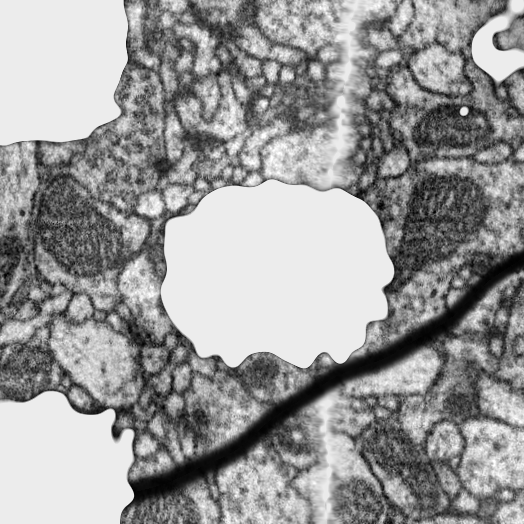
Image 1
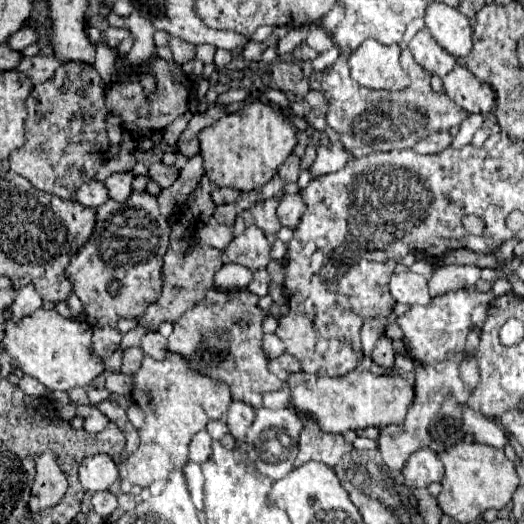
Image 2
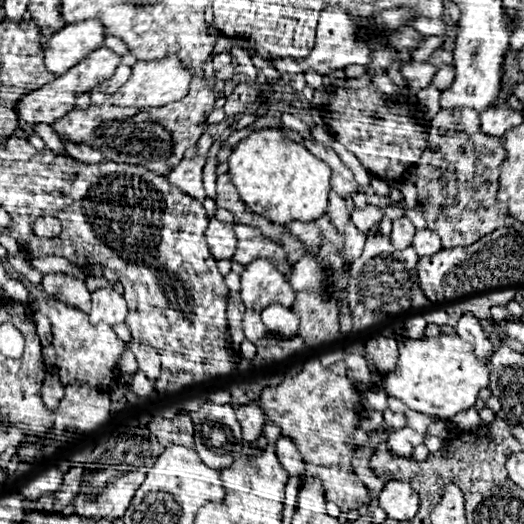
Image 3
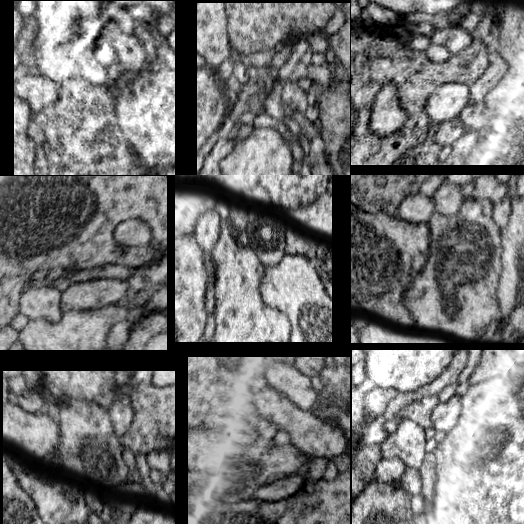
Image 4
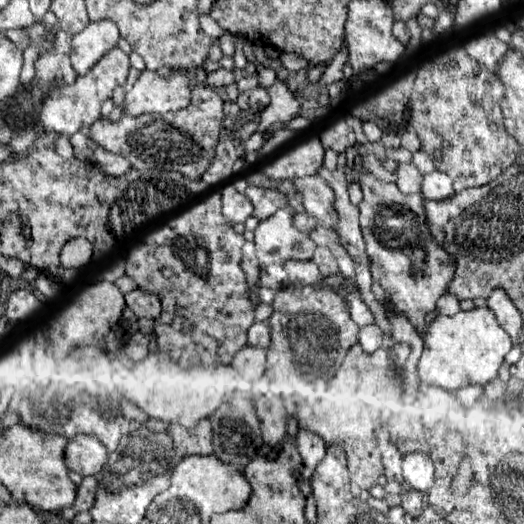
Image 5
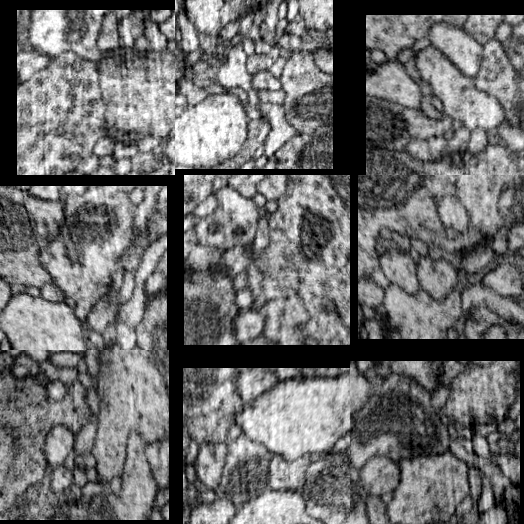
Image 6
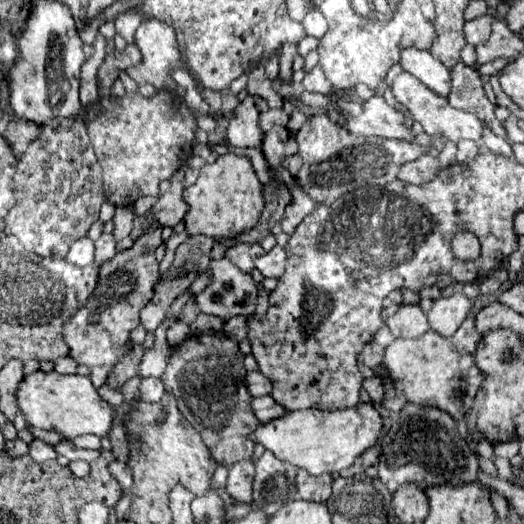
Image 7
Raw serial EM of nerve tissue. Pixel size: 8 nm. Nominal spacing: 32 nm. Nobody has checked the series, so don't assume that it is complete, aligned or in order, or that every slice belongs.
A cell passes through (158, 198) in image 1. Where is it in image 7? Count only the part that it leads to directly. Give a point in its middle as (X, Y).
(81, 252)

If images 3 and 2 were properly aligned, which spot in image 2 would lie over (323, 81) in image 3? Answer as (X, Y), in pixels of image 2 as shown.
(192, 52)

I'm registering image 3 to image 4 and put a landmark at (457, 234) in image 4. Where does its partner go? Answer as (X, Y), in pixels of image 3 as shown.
(392, 267)

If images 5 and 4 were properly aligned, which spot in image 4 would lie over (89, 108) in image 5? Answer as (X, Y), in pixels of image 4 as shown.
(302, 438)

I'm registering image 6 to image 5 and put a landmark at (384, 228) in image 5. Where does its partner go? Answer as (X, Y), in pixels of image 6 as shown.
(106, 225)

